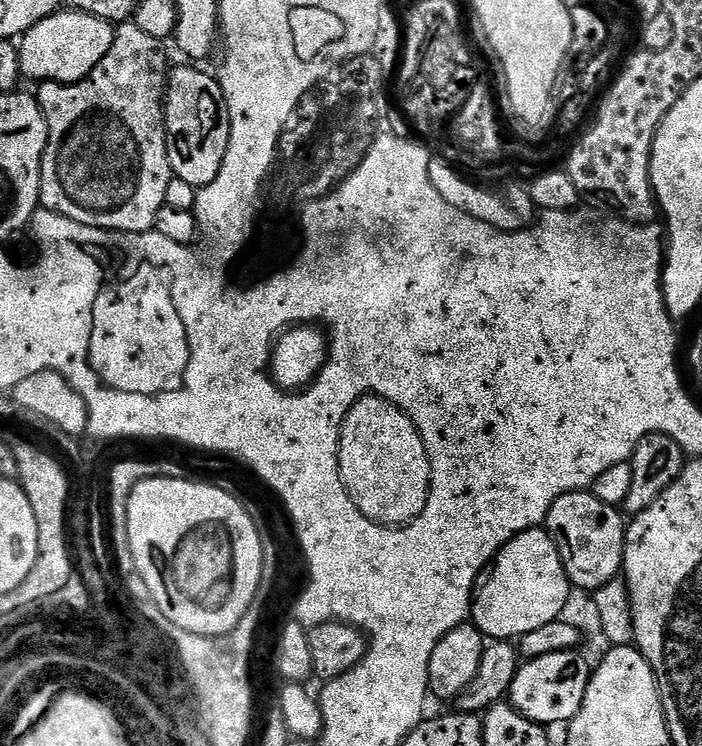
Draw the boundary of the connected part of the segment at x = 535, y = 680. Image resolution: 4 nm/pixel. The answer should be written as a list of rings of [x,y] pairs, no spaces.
[[[579,651],[546,654],[537,660],[521,663],[512,683],[510,703],[513,708],[536,724],[567,725],[582,706],[589,675],[589,668]]]

